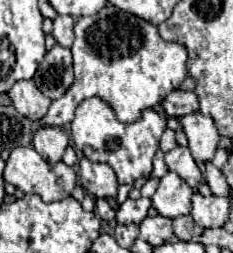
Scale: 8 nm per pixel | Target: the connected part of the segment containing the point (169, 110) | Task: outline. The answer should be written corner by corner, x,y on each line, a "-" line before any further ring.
175,90
175,92
171,92
171,96
167,96
161,102
161,110
167,116
181,118
185,114
191,114
191,112
199,110
199,96
191,90

